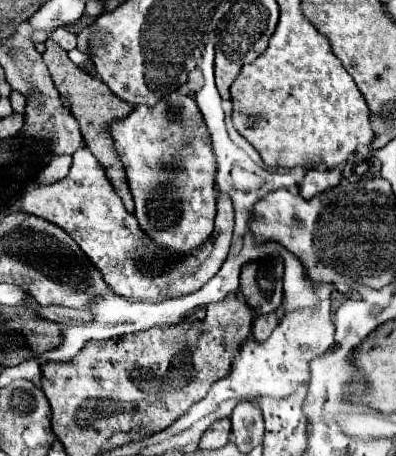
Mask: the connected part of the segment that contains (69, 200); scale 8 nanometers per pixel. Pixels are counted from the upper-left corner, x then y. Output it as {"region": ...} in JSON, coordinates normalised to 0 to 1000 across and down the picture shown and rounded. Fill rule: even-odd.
{"region":[[[207,320],[182,346],[187,355],[177,382],[141,404],[91,408],[71,417],[56,434],[56,461],[162,500],[217,553],[232,579],[242,579],[242,588],[258,596],[263,614],[293,645],[348,662],[404,662],[414,654],[444,654],[495,640],[556,592],[576,561],[591,504],[591,456],[581,430],[551,425],[551,469],[535,526],[525,526],[515,544],[485,557],[434,561],[434,553],[389,539],[384,526],[374,526],[364,509],[354,509],[343,474],[323,469],[313,447],[303,447],[303,434],[293,430],[293,421],[283,421],[273,395],[263,395],[263,377],[253,377],[253,360],[242,360],[242,346],[222,325]]]}

